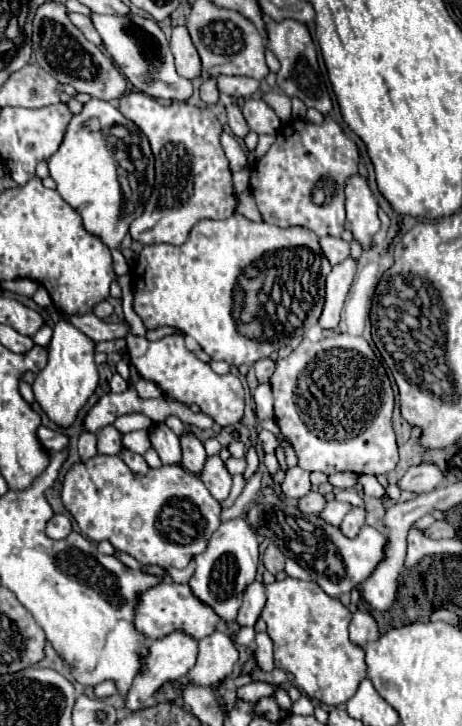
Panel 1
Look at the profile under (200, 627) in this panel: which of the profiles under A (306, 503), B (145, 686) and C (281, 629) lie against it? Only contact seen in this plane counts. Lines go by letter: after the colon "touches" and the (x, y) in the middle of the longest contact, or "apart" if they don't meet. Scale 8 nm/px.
A: apart
B: touches (175, 630)
C: apart

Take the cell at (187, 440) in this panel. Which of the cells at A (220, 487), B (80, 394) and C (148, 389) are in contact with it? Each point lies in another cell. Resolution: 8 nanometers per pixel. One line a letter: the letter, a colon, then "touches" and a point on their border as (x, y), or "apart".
A: touches (203, 464)
B: apart
C: apart

